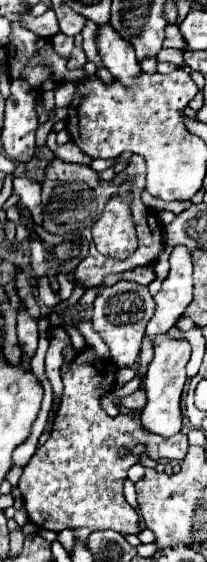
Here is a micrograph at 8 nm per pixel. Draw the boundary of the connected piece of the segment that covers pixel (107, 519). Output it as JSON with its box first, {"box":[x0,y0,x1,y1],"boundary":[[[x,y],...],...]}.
{"box":[19,348,187,540],"boundary":[[[85,348],[71,364],[61,368],[63,376],[63,406],[57,410],[53,432],[49,440],[37,448],[29,464],[23,468],[19,490],[25,502],[25,512],[29,520],[45,530],[61,532],[71,526],[75,538],[87,540],[95,530],[115,530],[121,534],[137,534],[139,516],[127,504],[123,496],[123,480],[127,478],[129,466],[133,466],[137,456],[127,454],[119,456],[121,448],[131,448],[139,442],[147,446],[147,452],[153,460],[183,460],[187,454],[187,436],[175,434],[163,438],[151,434],[143,428],[139,414],[137,422],[127,420],[127,416],[107,416],[99,406],[99,398],[113,388],[115,382],[115,364],[99,362],[93,350]]]}

